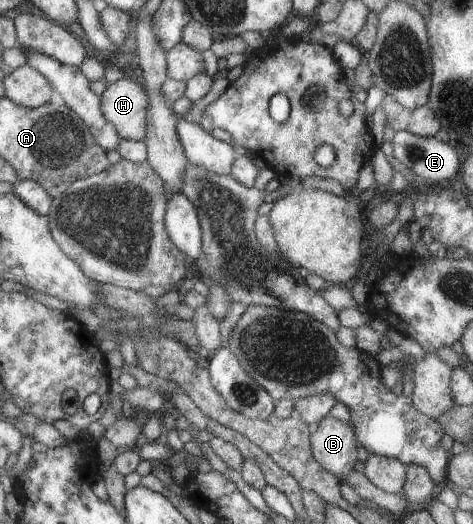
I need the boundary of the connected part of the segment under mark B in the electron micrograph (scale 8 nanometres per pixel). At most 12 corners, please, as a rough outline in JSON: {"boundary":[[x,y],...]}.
{"boundary":[[329,414],[309,434],[314,460],[341,478],[357,460],[349,423]]}

